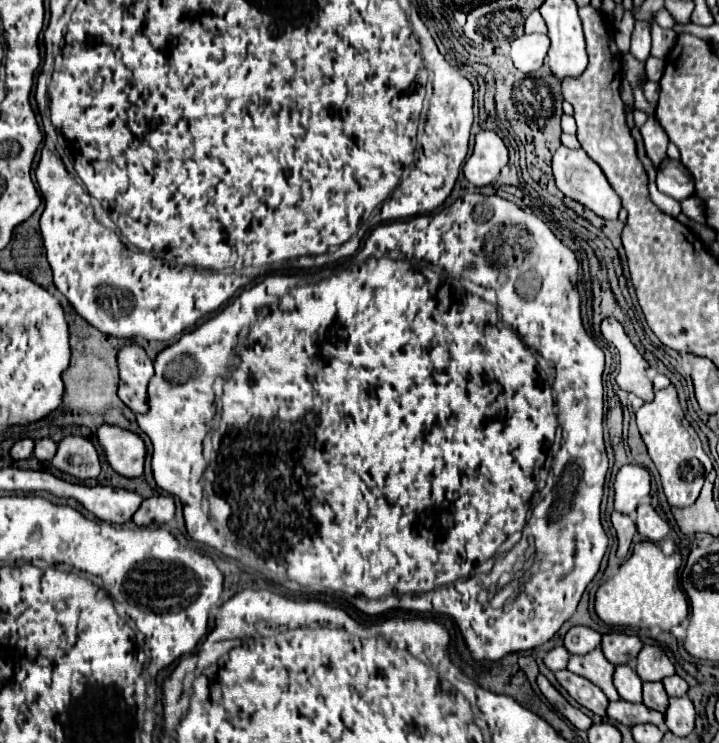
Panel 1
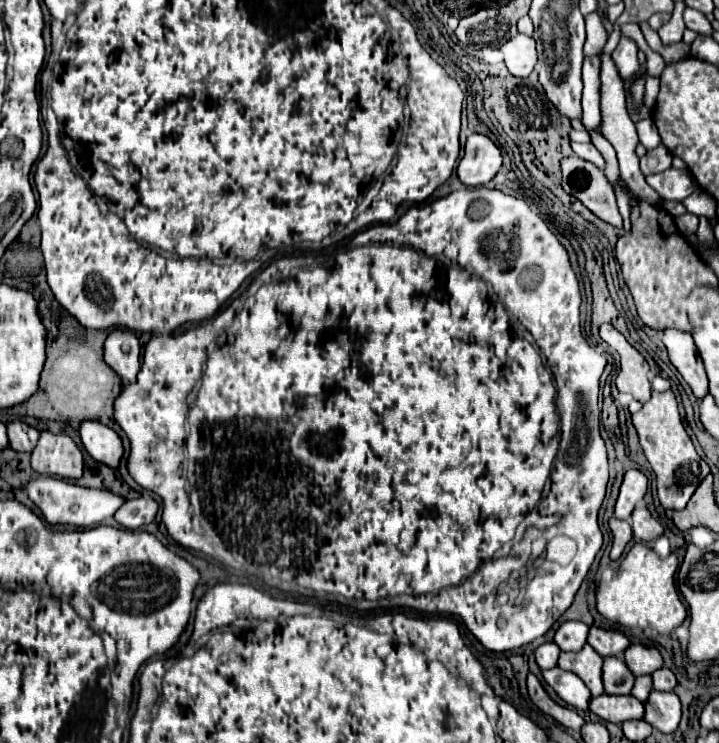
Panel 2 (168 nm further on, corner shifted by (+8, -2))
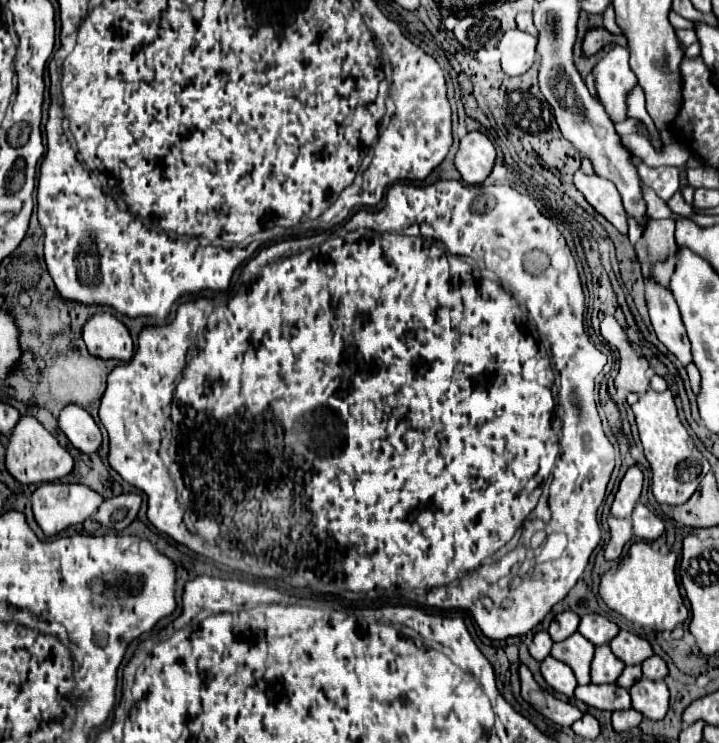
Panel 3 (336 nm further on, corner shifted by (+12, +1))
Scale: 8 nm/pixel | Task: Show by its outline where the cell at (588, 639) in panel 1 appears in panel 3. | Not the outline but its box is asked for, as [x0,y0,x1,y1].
[548,611,580,641]

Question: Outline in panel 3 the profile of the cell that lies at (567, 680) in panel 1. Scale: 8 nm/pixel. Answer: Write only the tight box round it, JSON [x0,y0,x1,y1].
[540,657,576,697]

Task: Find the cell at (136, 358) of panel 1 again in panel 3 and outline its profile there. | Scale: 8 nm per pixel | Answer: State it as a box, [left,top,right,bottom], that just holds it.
[82,313,134,361]

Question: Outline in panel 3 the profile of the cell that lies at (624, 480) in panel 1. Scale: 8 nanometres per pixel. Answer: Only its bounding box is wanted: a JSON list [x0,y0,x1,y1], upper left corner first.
[612,467,642,517]

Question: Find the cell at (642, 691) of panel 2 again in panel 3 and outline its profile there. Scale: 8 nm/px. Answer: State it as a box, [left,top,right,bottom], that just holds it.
[616,665,642,689]

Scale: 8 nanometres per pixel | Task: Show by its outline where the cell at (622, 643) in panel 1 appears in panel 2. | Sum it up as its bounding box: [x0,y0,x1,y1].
[588,628,630,656]

